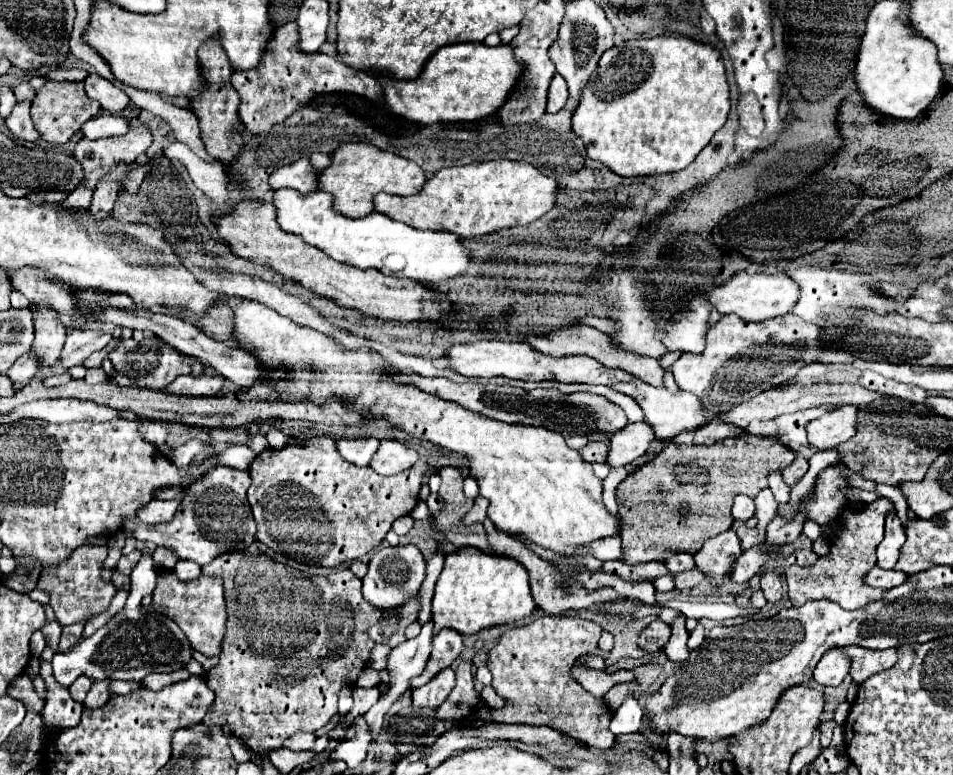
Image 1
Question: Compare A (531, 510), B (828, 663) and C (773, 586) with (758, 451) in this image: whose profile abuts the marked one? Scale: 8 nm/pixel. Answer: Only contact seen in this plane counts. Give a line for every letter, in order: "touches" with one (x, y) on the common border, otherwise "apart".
A: touches (620, 525)
B: apart
C: apart

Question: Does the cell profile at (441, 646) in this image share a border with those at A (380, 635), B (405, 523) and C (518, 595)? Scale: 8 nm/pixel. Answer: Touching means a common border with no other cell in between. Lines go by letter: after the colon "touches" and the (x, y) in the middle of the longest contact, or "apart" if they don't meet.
A: apart
B: apart
C: touches (450, 629)

